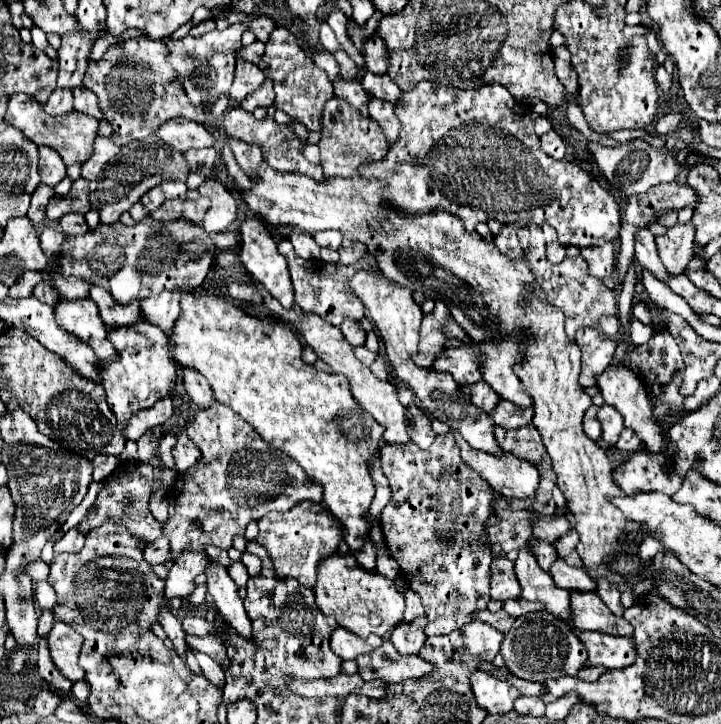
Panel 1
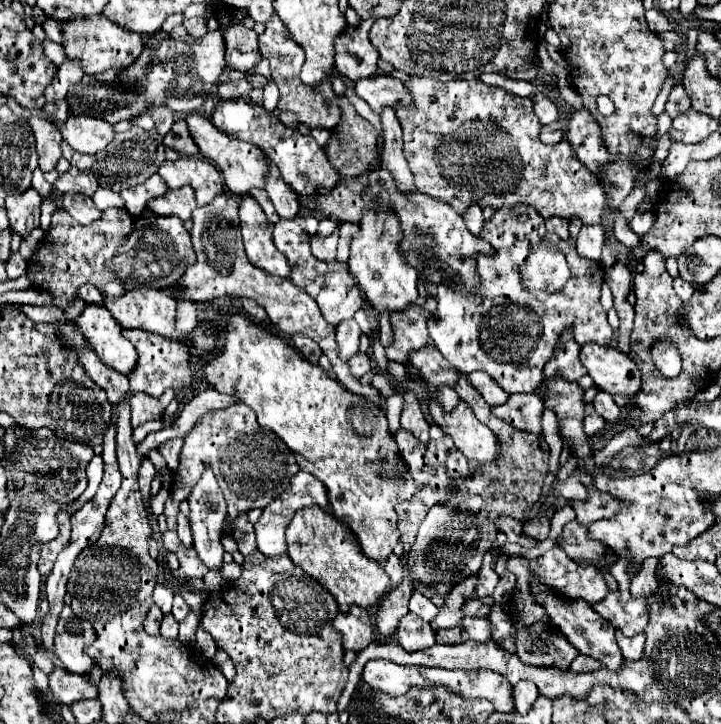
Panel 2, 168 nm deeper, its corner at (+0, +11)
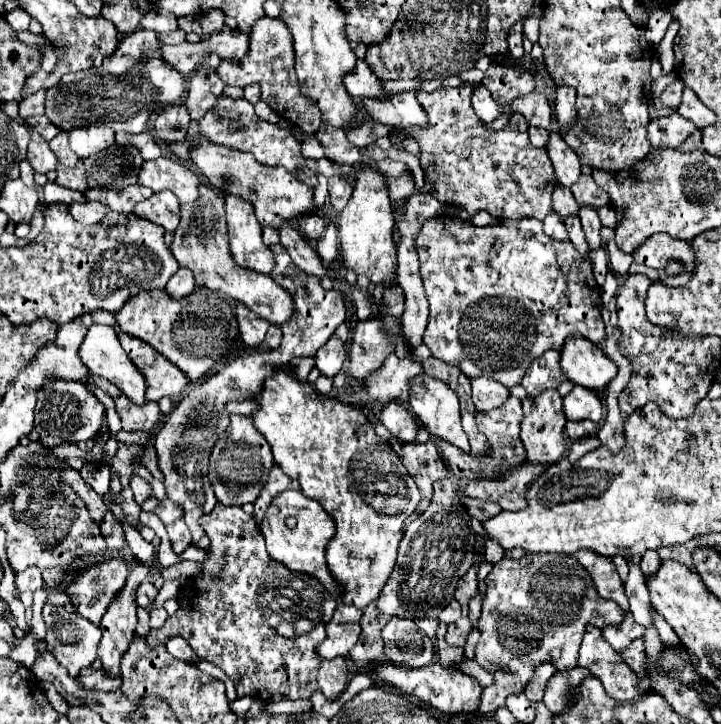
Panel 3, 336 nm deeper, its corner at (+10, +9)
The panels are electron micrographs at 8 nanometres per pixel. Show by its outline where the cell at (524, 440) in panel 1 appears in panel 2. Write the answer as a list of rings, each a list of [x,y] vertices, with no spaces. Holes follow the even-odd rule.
[[[460,375],[454,389],[458,391],[460,399],[470,405],[478,421],[488,425],[498,435],[502,443],[500,459],[494,465],[478,467],[470,477],[462,479],[458,495],[444,505],[432,507],[426,519],[422,521],[416,543],[412,545],[412,551],[410,551],[412,573],[406,573],[404,581],[396,589],[384,595],[384,601],[376,615],[378,631],[384,637],[392,635],[398,621],[408,613],[408,599],[412,595],[412,579],[418,579],[424,583],[436,583],[436,591],[440,595],[446,595],[454,583],[458,583],[466,575],[476,573],[480,569],[484,553],[490,551],[490,543],[500,533],[496,529],[496,517],[500,513],[508,513],[510,517],[524,521],[528,511],[532,511],[534,505],[538,503],[544,479],[548,475],[550,449],[548,449],[548,443],[542,441],[540,435],[522,433],[514,429],[512,425],[506,425],[506,421],[494,417],[486,401],[482,401],[478,391],[466,381],[464,375]]]

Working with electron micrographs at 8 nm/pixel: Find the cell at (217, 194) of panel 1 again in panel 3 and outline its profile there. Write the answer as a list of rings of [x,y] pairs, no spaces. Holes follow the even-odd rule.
[[[158,157],[154,161],[142,163],[138,185],[150,187],[154,193],[168,189],[180,199],[180,203],[194,203],[198,197],[200,179],[186,165],[176,163],[168,157]]]

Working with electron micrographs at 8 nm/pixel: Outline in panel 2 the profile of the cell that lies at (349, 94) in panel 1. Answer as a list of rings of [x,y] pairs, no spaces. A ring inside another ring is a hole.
[[[376,73],[374,77],[366,77],[362,81],[356,81],[354,89],[356,89],[356,95],[364,99],[370,105],[370,109],[376,113],[380,113],[382,107],[386,105],[394,107],[398,101],[410,103],[412,99],[408,91],[404,89],[402,81],[388,75],[380,75],[380,73]]]

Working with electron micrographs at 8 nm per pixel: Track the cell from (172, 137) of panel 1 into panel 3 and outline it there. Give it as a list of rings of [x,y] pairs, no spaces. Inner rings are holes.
[[[204,137],[198,143],[200,145],[196,145],[192,151],[192,163],[200,169],[202,175],[208,177],[208,181],[214,187],[220,187],[220,183],[224,183],[220,179],[224,179],[224,175],[228,175],[230,181],[226,183],[226,187],[228,187],[226,195],[236,195],[236,197],[248,199],[252,203],[262,227],[278,229],[280,225],[284,225],[284,221],[318,211],[318,207],[314,203],[314,189],[308,187],[306,183],[300,183],[300,179],[296,179],[292,173],[284,171],[284,167],[264,167],[262,163],[256,163],[256,159],[252,159],[252,155],[214,145],[214,143],[206,141]]]

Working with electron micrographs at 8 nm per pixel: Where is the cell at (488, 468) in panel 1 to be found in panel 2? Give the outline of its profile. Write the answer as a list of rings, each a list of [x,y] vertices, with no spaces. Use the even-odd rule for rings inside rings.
[[[430,401],[430,415],[434,423],[438,423],[444,433],[454,439],[454,445],[464,453],[468,461],[474,461],[478,465],[496,461],[500,453],[496,433],[490,433],[490,429],[476,419],[464,401],[460,401],[452,413],[446,413],[440,403]]]

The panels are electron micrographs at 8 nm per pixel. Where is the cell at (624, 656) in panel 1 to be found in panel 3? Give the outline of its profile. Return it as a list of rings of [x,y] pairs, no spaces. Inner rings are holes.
[[[636,639],[628,649],[620,651],[620,655],[622,655],[622,659],[624,659],[640,677],[646,675],[646,655],[644,655],[642,639]]]

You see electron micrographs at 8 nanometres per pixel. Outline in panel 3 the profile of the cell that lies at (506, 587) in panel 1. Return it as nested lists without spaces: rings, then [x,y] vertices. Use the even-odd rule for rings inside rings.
[[[474,565],[474,567],[468,569],[468,573],[464,577],[460,577],[460,583],[456,585],[456,591],[454,591],[454,599],[458,603],[464,605],[476,593],[476,589],[478,589],[478,577],[476,577],[476,573],[478,573],[478,567]]]

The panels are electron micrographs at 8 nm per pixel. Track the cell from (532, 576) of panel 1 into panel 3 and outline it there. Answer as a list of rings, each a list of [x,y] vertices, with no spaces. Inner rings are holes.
[[[586,627],[578,665],[588,669],[594,677],[598,677],[606,693],[620,703],[644,697],[638,689],[638,675],[632,671],[632,667],[628,667],[628,663],[624,663],[624,659],[620,659],[616,651],[612,651],[598,627]]]

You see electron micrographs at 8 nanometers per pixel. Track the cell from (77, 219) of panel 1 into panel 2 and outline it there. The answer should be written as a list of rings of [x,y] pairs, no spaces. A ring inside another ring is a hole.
[[[66,193],[62,197],[62,207],[78,221],[78,223],[90,223],[100,215],[100,211],[94,207],[92,199],[78,195],[78,193]]]

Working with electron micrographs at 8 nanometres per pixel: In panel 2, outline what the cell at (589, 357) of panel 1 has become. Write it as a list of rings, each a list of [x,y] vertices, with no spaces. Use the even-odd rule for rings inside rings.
[[[570,329],[562,333],[562,337],[556,343],[554,357],[544,365],[544,377],[560,375],[566,377],[566,381],[578,381],[582,375],[586,375],[586,369],[580,367],[580,345],[574,341],[574,335]]]

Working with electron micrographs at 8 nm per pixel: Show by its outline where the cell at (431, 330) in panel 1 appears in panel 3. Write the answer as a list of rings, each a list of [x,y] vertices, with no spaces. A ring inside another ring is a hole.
[[[394,317],[360,321],[352,329],[350,339],[350,375],[356,379],[366,379],[390,353],[396,357],[406,357],[406,343],[408,341],[400,331],[400,321]],[[386,331],[394,333],[394,339],[392,335],[386,335]]]

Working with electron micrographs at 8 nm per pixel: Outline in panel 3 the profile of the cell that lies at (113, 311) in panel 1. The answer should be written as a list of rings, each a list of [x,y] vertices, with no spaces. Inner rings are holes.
[[[164,289],[140,291],[116,313],[116,321],[122,333],[134,335],[152,345],[158,353],[164,353],[190,381],[204,377],[238,337],[238,321],[232,303],[210,291],[192,291],[182,299],[170,297]]]

